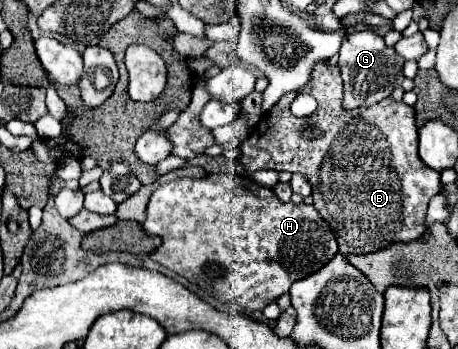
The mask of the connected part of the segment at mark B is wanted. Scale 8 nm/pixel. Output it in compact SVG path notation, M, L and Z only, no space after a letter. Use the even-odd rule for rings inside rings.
M321 60L321 62L317 62L317 64L313 66L311 80L309 80L299 92L283 94L281 100L259 120L259 124L257 124L255 128L251 128L249 138L247 138L247 140L243 142L243 146L241 146L241 158L239 158L241 164L245 166L245 170L247 170L249 174L253 174L253 172L257 172L257 170L263 170L263 168L277 170L277 172L283 172L283 170L285 170L285 172L299 172L299 174L303 174L303 176L311 182L311 186L313 186L313 202L315 202L315 208L319 210L321 218L331 226L331 230L333 230L333 234L335 234L335 238L337 238L337 242L339 242L339 252L341 252L343 256L347 256L347 254L369 254L369 252L381 250L381 248L385 248L385 246L389 246L389 244L393 244L393 242L411 242L411 240L421 238L421 236L425 234L427 204L429 204L429 200L441 190L441 182L439 182L439 172L435 172L433 168L425 166L423 160L421 160L419 154L417 154L415 110L413 110L411 106L407 106L405 102L395 102L393 98L385 98L383 102L379 102L379 104L375 104L375 106L361 106L361 108L355 108L355 110L345 110L345 108L341 106L341 102L343 102L343 80L341 80L339 68L337 68L337 66L331 68L325 60ZM299 92L307 92L307 94L311 94L311 96L319 102L317 110L315 110L311 116L307 116L307 118L297 118L297 116L293 116L291 110L289 110L291 102L295 100L295 96L297 96Z

